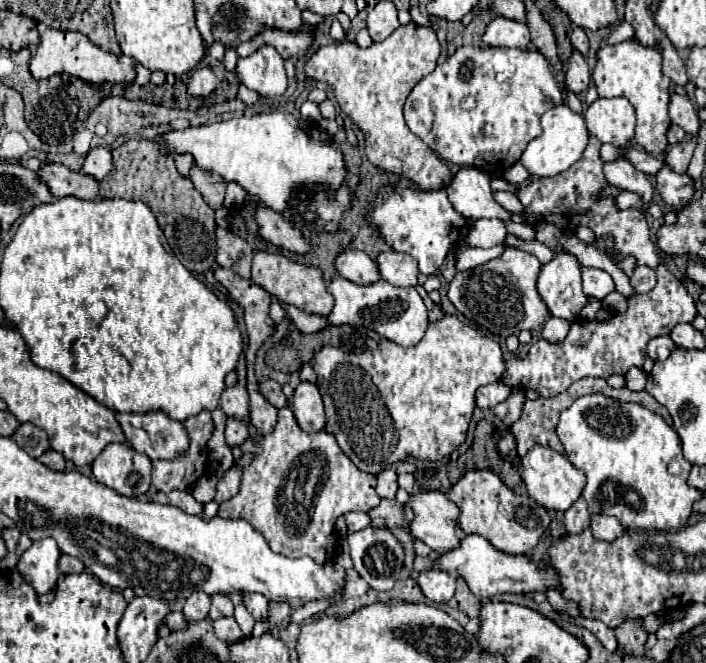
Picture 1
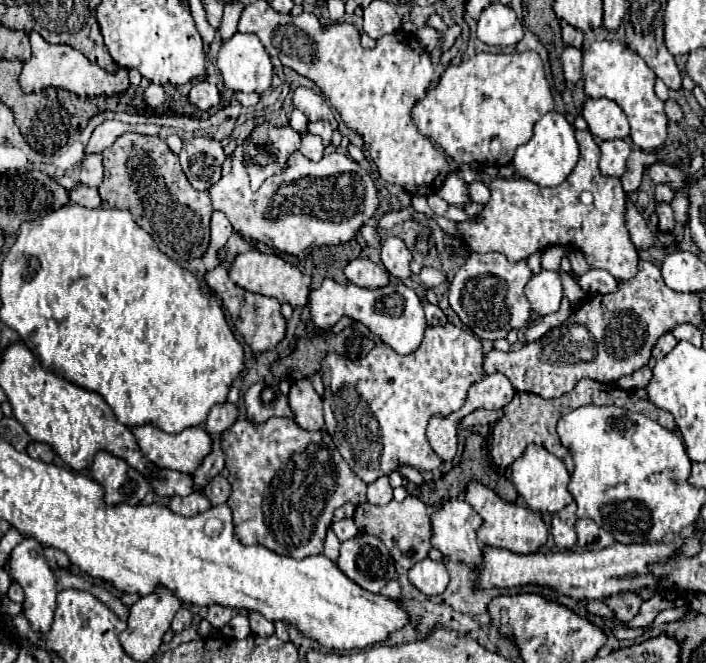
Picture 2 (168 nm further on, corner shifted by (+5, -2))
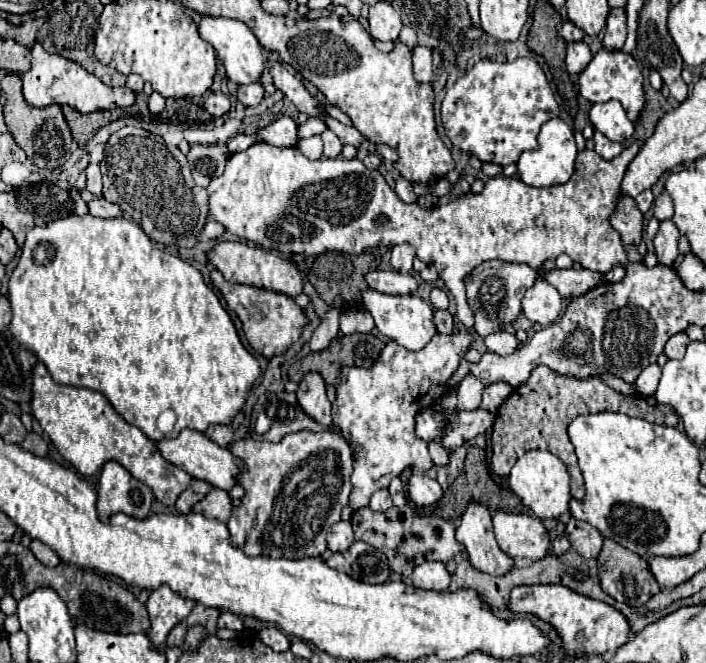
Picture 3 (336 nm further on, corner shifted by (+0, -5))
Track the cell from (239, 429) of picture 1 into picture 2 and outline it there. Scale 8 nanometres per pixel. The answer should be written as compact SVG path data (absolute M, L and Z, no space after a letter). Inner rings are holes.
M215 437L211 453L203 459L201 467L193 473L195 489L197 487L205 487L209 479L213 479L215 475L219 475L223 471L223 467L225 467L225 453L221 451L221 437Z

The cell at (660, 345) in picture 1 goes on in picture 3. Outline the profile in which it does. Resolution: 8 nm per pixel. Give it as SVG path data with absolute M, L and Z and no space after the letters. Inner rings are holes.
M680 332L680 334L674 334L668 342L666 342L666 348L664 348L664 354L668 356L668 358L682 358L684 356L684 352L686 352L686 346L688 346L688 336L684 334L684 332Z

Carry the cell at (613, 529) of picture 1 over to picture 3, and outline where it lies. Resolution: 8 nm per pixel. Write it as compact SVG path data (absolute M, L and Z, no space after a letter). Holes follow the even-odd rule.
M570 518L570 522L566 524L566 532L572 548L582 558L598 558L602 550L602 534L594 526L590 526L588 522Z

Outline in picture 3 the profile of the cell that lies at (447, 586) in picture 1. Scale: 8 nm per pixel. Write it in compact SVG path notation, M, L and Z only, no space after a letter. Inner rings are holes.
M424 562L414 568L412 584L424 590L448 590L450 574L442 562Z

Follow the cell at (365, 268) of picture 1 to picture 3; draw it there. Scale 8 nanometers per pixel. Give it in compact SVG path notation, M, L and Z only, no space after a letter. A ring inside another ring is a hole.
M372 270L366 274L366 282L372 290L378 290L382 294L406 296L418 290L418 280L412 274L398 274L396 270L390 270L390 272Z

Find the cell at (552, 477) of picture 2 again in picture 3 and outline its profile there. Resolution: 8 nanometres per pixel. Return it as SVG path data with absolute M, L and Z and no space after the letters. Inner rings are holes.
M530 450L524 456L520 456L510 472L508 488L522 500L526 508L534 512L540 520L544 518L558 518L560 514L568 512L570 502L570 474L564 466L564 462L544 450Z

